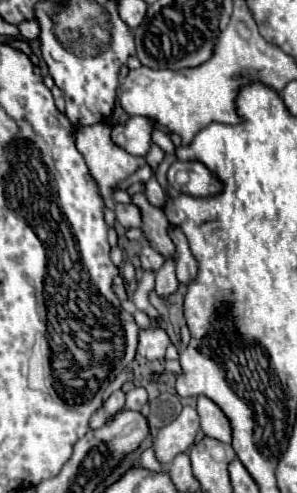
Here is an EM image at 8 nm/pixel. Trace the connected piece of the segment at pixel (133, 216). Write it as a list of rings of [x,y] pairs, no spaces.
[[[117,204],[115,208],[116,220],[125,228],[140,228],[142,219],[137,206],[129,204]]]

